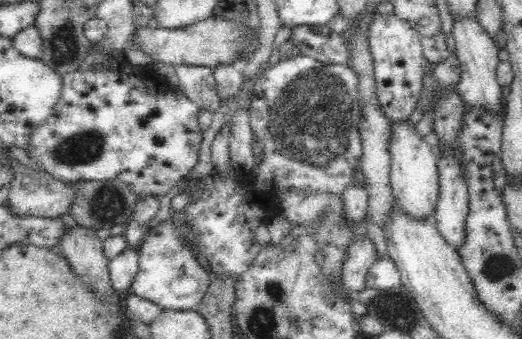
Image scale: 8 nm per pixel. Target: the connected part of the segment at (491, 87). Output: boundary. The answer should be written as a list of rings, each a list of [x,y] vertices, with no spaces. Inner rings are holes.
[[[453,17],[451,36],[455,43],[455,57],[459,61],[461,72],[457,83],[454,83],[456,92],[461,96],[463,102],[471,107],[484,107],[488,111],[499,111],[501,109],[500,89],[502,88],[496,80],[496,69],[501,60],[499,50],[495,46],[494,39],[483,28],[476,17]]]

